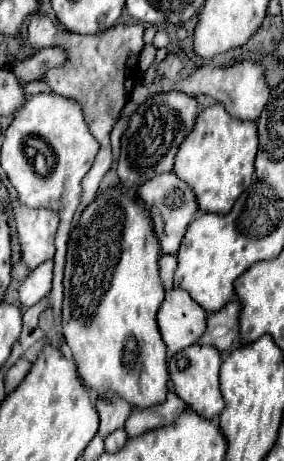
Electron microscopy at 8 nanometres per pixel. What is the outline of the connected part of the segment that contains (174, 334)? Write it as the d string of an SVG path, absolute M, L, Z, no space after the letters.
M163 254L159 262L161 262L161 282L163 282L163 288L165 288L165 300L163 300L163 304L161 304L159 312L157 312L157 326L159 326L161 338L163 338L165 346L167 346L167 356L171 358L179 350L189 348L189 346L199 342L199 338L205 332L207 312L185 290L179 290L175 286L173 274L175 274L175 268L177 268L177 258Z

